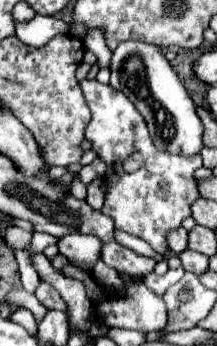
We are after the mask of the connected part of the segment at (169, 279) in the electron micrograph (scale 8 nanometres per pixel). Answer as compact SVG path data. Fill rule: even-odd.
M181 266L175 268L175 270L169 270L169 272L163 274L163 276L151 272L151 274L145 276L145 286L147 286L151 292L155 292L157 296L163 296L169 286L173 286L173 284L177 284L177 280L181 280L183 274L185 274L185 272L183 272Z

